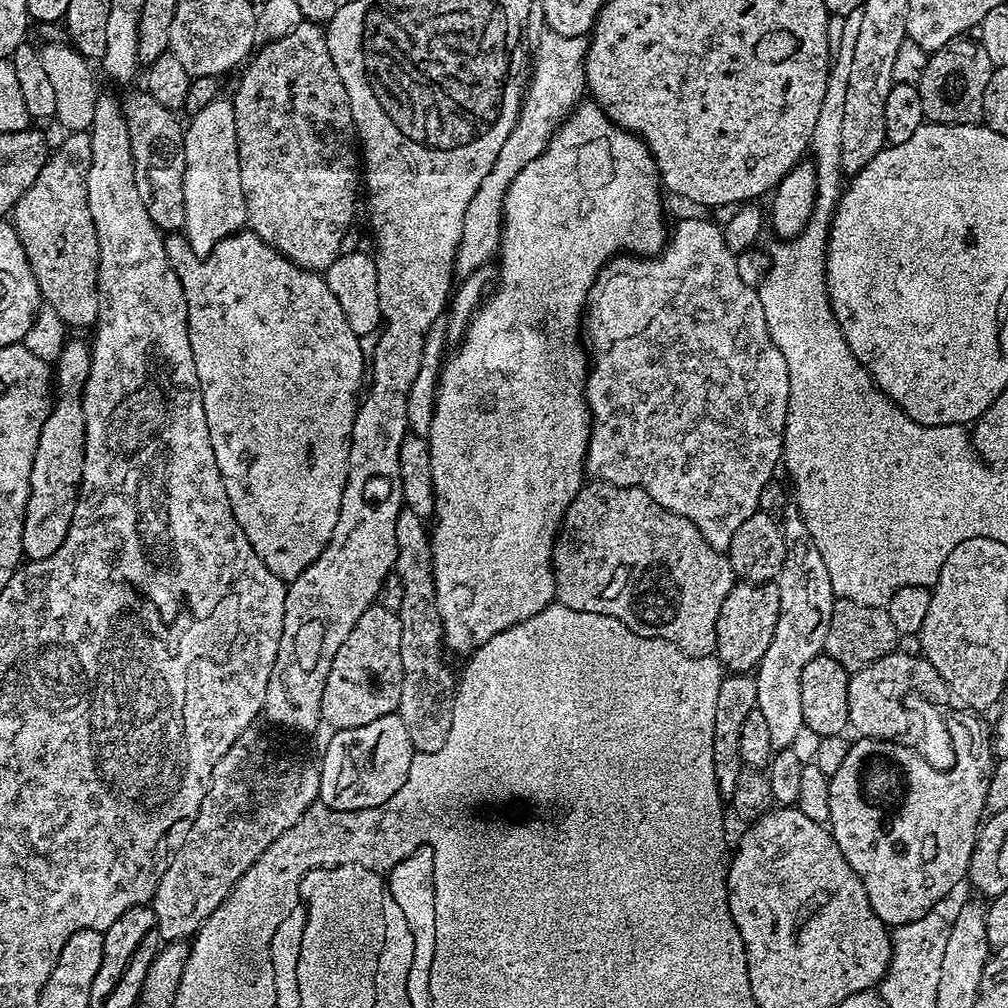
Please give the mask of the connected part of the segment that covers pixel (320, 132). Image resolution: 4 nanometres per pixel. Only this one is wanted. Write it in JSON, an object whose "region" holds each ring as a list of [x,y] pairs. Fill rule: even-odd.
{"region":[[[303,22],[284,38],[263,45],[247,61],[244,70],[245,72],[240,76],[240,85],[237,86],[236,93],[231,93],[230,99],[234,110],[236,133],[238,134],[238,162],[242,170],[242,194],[246,194],[247,227],[255,236],[262,238],[262,242],[266,242],[271,248],[281,252],[287,260],[294,262],[299,268],[323,273],[341,255],[339,246],[342,236],[348,228],[353,227],[354,220],[352,219],[356,216],[356,187],[361,187],[362,184],[362,172],[358,167],[356,123],[352,120],[350,98],[346,94],[346,86],[342,86],[342,78],[338,78],[334,58],[330,58],[325,29],[316,22]]]}

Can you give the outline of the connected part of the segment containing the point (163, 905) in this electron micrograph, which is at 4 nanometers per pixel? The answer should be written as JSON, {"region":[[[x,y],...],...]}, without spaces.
{"region":[[[256,726],[247,728],[238,738],[238,742],[234,742],[234,746],[230,746],[230,750],[226,750],[226,754],[222,754],[218,766],[214,766],[214,774],[210,778],[210,786],[206,790],[206,798],[202,798],[202,806],[190,820],[188,827],[191,827],[184,838],[184,844],[177,850],[173,858],[171,855],[171,858],[164,865],[164,873],[158,882],[156,893],[150,901],[150,906],[158,918],[161,941],[187,941],[189,938],[195,937],[201,926],[206,922],[206,918],[210,918],[210,914],[214,914],[214,910],[218,910],[218,906],[222,906],[222,902],[230,894],[230,890],[236,885],[238,878],[242,878],[242,874],[246,874],[246,870],[250,870],[250,866],[254,866],[254,862],[258,862],[258,858],[265,850],[278,838],[282,838],[282,834],[286,834],[286,830],[290,830],[290,826],[294,826],[294,822],[298,822],[298,818],[302,818],[302,814],[306,814],[308,807],[317,803],[320,799],[319,767],[315,763],[307,764],[304,760],[291,760],[290,757],[276,752],[275,746],[268,741],[267,734],[259,732],[258,729],[259,727]]]}

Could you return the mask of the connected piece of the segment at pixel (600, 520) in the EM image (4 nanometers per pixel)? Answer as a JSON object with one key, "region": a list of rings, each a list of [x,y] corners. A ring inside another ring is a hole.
{"region":[[[603,482],[585,483],[576,496],[576,500],[566,510],[564,521],[560,523],[560,530],[556,534],[556,544],[552,547],[552,573],[556,583],[556,600],[565,604],[570,610],[613,616],[618,618],[618,622],[625,624],[634,634],[645,636],[651,640],[665,640],[678,650],[682,650],[682,654],[694,658],[711,656],[715,653],[718,610],[722,610],[722,602],[726,602],[726,594],[730,594],[734,583],[732,567],[727,555],[714,550],[714,546],[710,546],[710,542],[706,542],[706,538],[702,538],[698,526],[694,526],[694,522],[690,522],[690,518],[682,518],[682,514],[674,514],[670,510],[658,506],[658,502],[654,502],[654,498],[650,498],[650,494],[646,494],[646,490],[619,488],[616,484]]]}

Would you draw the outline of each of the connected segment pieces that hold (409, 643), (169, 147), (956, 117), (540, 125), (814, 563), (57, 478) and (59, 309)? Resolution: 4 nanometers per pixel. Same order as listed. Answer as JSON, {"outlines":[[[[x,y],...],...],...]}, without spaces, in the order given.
{"outlines":[[[[402,509],[396,527],[398,554],[394,569],[395,579],[402,586],[402,606],[398,609],[402,626],[402,698],[398,714],[410,730],[410,742],[416,752],[442,750],[446,734],[450,734],[452,707],[456,697],[457,677],[444,661],[446,645],[438,614],[436,582],[432,569],[432,542],[425,517],[414,510]]],[[[140,90],[123,97],[121,112],[126,118],[127,130],[130,135],[130,152],[134,163],[134,180],[142,204],[150,214],[156,228],[165,233],[181,231],[185,222],[185,150],[183,125],[179,124],[175,111],[168,109],[147,91]]],[[[957,38],[929,55],[919,82],[925,121],[934,124],[978,124],[984,119],[986,82],[992,77],[990,54],[975,39]]],[[[545,31],[541,40],[534,45],[536,65],[532,68],[532,81],[527,81],[526,93],[522,98],[520,116],[510,130],[510,138],[502,142],[502,150],[498,150],[498,158],[478,186],[480,196],[504,196],[514,182],[514,178],[542,150],[546,150],[548,138],[556,132],[569,112],[576,107],[579,94],[584,84],[584,55],[588,53],[588,40],[582,36],[563,36],[557,32]]],[[[794,506],[784,509],[780,529],[786,542],[786,562],[782,562],[782,570],[774,581],[780,595],[778,626],[774,626],[770,647],[766,649],[766,654],[762,654],[760,665],[754,670],[758,686],[755,708],[766,717],[773,750],[793,747],[800,732],[805,731],[802,718],[802,670],[806,670],[806,665],[814,662],[814,658],[824,651],[834,601],[830,570],[826,570],[826,562],[822,562],[822,554],[818,546],[814,546],[814,538],[810,538],[810,530],[806,530],[802,514]]],[[[75,338],[65,343],[62,354],[54,361],[54,403],[52,413],[42,426],[42,434],[38,434],[34,470],[30,470],[30,498],[22,526],[22,550],[28,560],[50,558],[50,554],[66,542],[66,530],[70,530],[74,518],[86,446],[86,422],[80,399],[84,397],[91,361],[89,345]]],[[[70,132],[63,138],[65,140],[57,148],[55,145],[51,149],[46,166],[42,166],[42,174],[34,178],[34,186],[30,186],[30,190],[18,198],[10,213],[10,223],[16,228],[22,250],[26,250],[30,270],[38,282],[41,301],[53,308],[69,329],[91,329],[98,318],[98,234],[94,230],[88,205],[90,138],[88,132]]]]}

